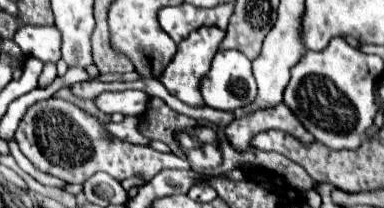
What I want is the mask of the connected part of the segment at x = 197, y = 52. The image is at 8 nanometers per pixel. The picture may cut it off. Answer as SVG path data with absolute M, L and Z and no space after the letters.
M201 27L201 29L195 29L187 39L183 39L183 43L177 45L175 57L171 59L171 63L163 69L163 75L159 77L165 89L187 105L193 105L193 107L203 105L203 97L199 95L199 79L207 75L223 37L225 37L225 31L221 31L219 27Z

